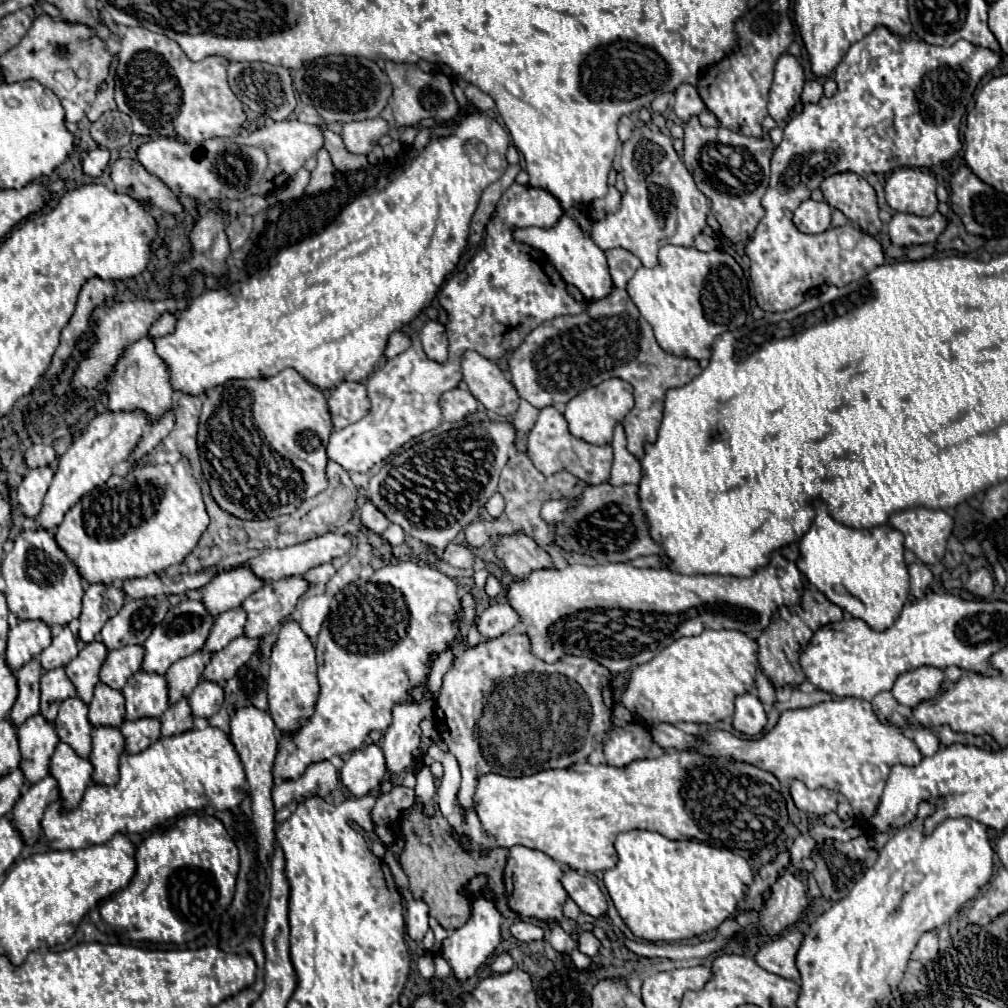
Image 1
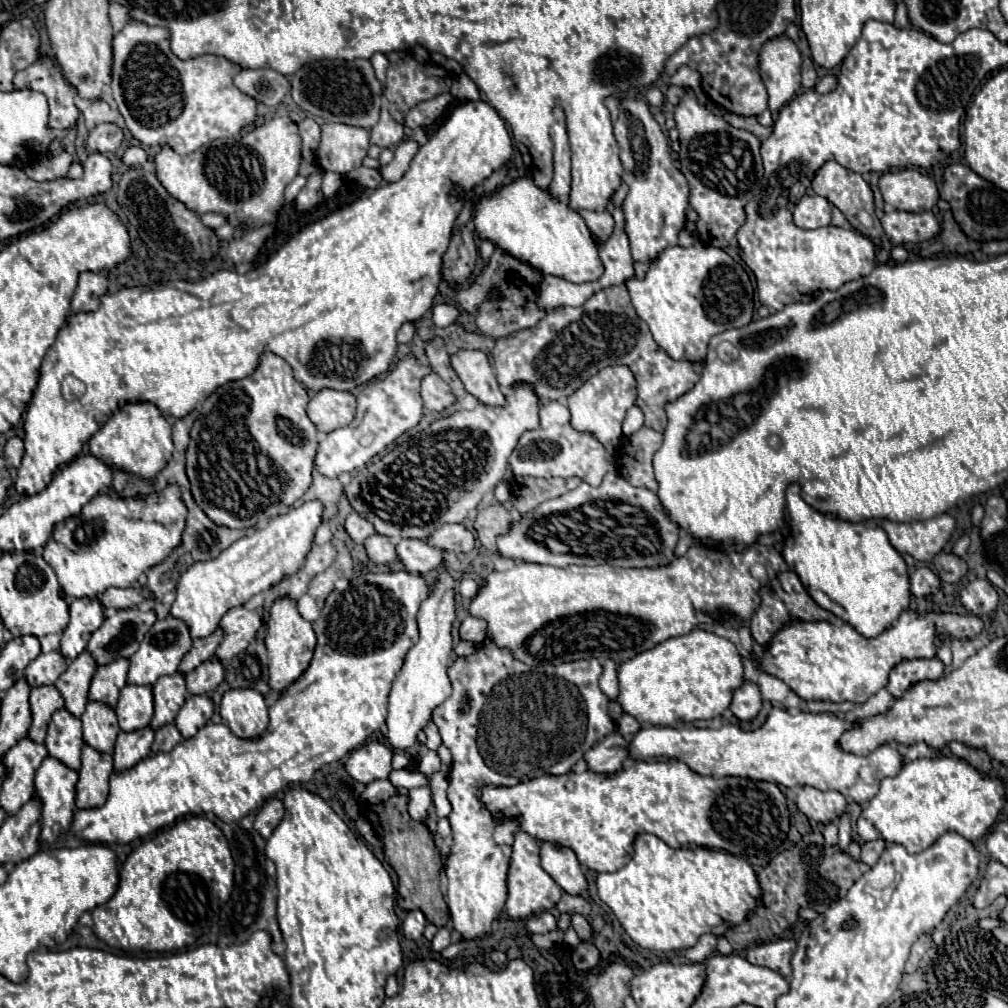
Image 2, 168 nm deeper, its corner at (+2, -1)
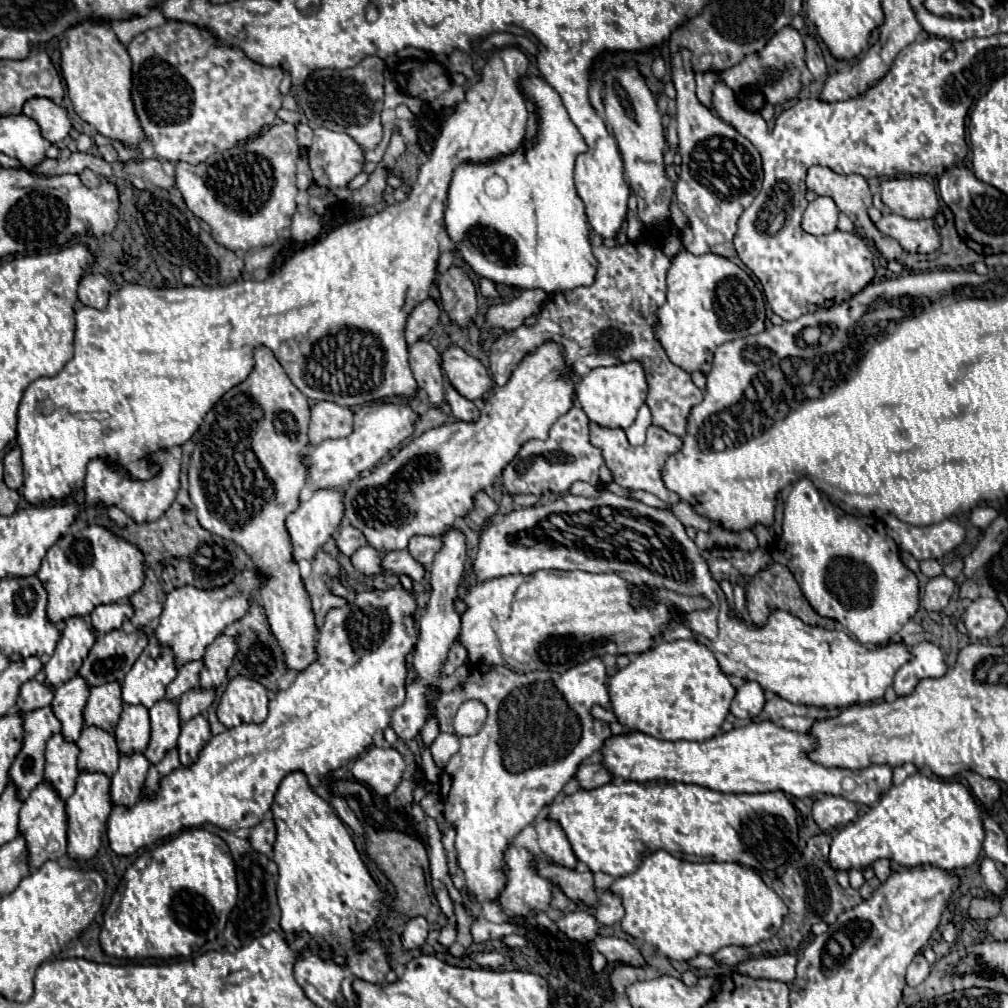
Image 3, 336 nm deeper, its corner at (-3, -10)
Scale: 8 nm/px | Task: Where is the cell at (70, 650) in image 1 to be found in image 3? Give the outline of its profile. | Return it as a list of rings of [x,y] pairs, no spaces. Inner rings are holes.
[[[30,680],[30,682],[22,684],[22,688],[20,688],[20,696],[18,696],[18,702],[16,702],[16,710],[20,714],[26,714],[26,712],[44,708],[44,706],[50,706],[52,696],[54,696],[52,692],[54,692],[54,688],[42,684],[42,682]]]

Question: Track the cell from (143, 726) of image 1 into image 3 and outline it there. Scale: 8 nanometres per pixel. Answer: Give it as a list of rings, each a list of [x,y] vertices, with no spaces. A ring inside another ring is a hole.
[[[144,754],[120,756],[118,772],[110,780],[110,800],[112,804],[134,806],[142,794],[142,786],[148,774],[150,762]]]

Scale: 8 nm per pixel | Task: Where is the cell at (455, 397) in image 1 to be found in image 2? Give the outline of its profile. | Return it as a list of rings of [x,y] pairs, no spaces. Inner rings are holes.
[[[431,373],[423,379],[421,385],[421,397],[425,403],[425,409],[441,413],[443,409],[451,407],[457,403],[457,397],[453,395],[449,383],[445,383],[437,373]]]

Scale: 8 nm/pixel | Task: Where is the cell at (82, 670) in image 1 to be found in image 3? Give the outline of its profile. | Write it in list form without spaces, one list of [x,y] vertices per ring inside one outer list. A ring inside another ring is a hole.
[[[80,676],[56,686],[54,690],[52,710],[62,724],[62,736],[66,742],[76,742],[84,728],[82,712],[84,712],[88,694],[90,694],[90,688]]]

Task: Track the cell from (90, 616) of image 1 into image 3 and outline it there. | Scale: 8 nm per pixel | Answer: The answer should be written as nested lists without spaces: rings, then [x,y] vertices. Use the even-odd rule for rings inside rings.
[[[74,616],[64,622],[54,656],[44,664],[44,684],[58,686],[78,674],[82,660],[88,656],[96,634],[88,620]]]

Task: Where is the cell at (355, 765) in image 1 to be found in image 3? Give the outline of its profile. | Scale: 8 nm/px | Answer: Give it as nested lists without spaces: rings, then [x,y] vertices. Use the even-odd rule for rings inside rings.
[[[372,746],[364,756],[354,762],[352,774],[356,780],[368,784],[376,794],[388,796],[402,782],[404,768],[406,764],[398,750]]]

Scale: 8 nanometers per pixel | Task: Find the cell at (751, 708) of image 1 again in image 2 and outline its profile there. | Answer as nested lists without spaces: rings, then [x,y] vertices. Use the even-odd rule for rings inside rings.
[[[745,681],[735,693],[733,693],[733,701],[731,701],[731,713],[739,719],[739,721],[751,721],[757,717],[761,709],[761,693],[759,687],[751,681]]]

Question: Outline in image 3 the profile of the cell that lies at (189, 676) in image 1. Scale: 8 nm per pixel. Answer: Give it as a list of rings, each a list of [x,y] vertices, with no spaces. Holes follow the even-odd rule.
[[[158,700],[150,708],[150,724],[152,724],[152,738],[144,752],[150,764],[158,764],[170,748],[176,748],[176,740],[180,736],[180,718],[178,706],[168,700]]]

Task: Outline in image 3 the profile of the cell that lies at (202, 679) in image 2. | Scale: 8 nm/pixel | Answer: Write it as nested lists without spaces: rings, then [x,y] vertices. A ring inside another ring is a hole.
[[[188,690],[180,700],[178,700],[178,716],[180,722],[184,724],[186,720],[192,720],[198,714],[204,714],[208,706],[214,702],[214,690]]]

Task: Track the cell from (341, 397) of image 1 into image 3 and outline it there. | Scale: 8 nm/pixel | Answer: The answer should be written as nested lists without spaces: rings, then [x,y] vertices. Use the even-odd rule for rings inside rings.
[[[316,402],[312,406],[308,440],[310,444],[320,444],[330,438],[344,438],[352,432],[354,414],[350,408],[338,406],[334,402]]]

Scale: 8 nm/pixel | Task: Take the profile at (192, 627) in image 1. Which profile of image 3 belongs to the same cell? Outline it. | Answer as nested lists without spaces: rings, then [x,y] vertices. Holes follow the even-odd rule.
[[[152,640],[122,680],[122,702],[152,708],[164,698],[166,686],[176,678],[178,666],[170,648]]]

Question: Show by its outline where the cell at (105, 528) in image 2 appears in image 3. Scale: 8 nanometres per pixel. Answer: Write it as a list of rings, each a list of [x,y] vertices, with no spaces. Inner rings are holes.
[[[86,526],[82,530],[66,532],[50,548],[50,552],[46,552],[46,556],[42,560],[42,568],[38,570],[38,578],[42,580],[46,594],[48,594],[48,604],[46,604],[48,620],[52,624],[60,624],[60,622],[68,620],[70,616],[88,616],[100,604],[116,604],[122,598],[130,598],[144,584],[142,562],[144,562],[144,554],[136,546],[110,534],[102,526]]]

